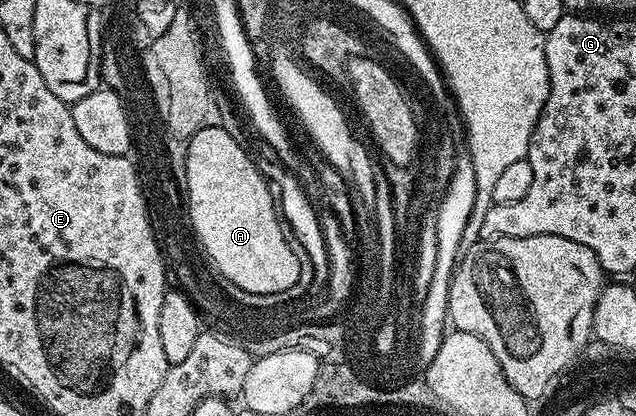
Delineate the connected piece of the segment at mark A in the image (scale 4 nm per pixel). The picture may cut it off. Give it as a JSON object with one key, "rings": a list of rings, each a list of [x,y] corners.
{"rings":[[[224,127],[202,129],[202,133],[192,138],[186,157],[186,181],[188,212],[196,237],[221,280],[227,281],[245,296],[282,293],[298,281],[300,262],[289,245],[286,245],[286,238],[282,237],[282,219],[278,214],[277,200],[270,193],[252,158],[244,152],[242,145],[238,145],[238,141],[234,141],[234,137],[230,137],[230,133],[226,133]]]}

